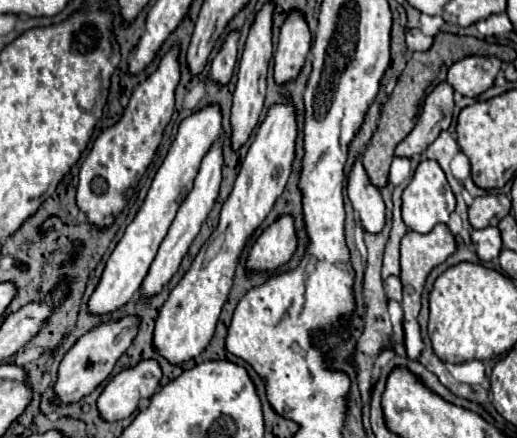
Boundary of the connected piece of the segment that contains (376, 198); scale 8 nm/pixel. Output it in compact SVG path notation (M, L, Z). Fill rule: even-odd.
M360 161L354 163L354 169L348 177L348 197L358 215L360 227L368 233L380 233L386 223L386 207L380 191L370 183Z

